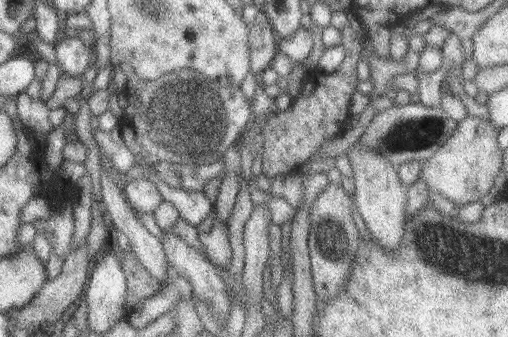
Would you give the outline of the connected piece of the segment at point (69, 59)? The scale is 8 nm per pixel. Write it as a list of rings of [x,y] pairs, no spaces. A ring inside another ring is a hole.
[[[78,37],[62,38],[53,48],[57,67],[64,75],[80,76],[94,59],[93,49]]]

